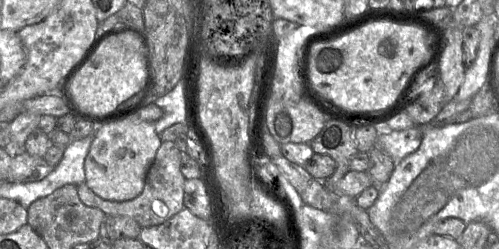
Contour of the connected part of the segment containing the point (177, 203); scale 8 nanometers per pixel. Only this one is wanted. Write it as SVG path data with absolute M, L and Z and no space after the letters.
M163 141L148 170L142 192L132 200L109 201L97 196L83 182L77 186L80 200L89 207L102 210L106 216L127 216L134 219L142 228L163 224L184 208L185 177L181 173L181 151L173 141Z

